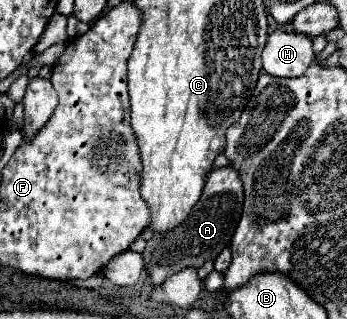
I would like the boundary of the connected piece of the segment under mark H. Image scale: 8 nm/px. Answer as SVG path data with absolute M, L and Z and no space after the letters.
M276 29L262 51L262 69L274 77L300 77L312 63L312 39L296 31Z

